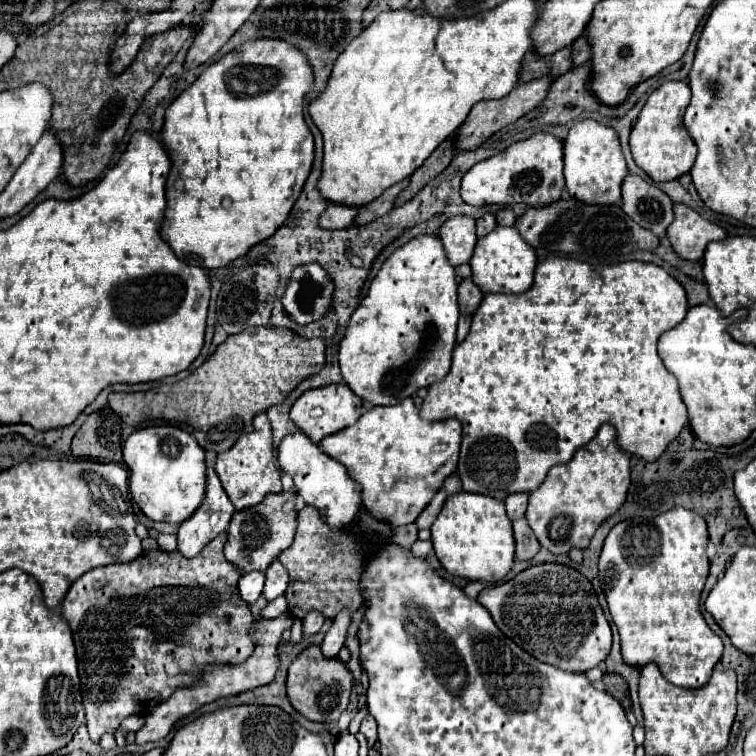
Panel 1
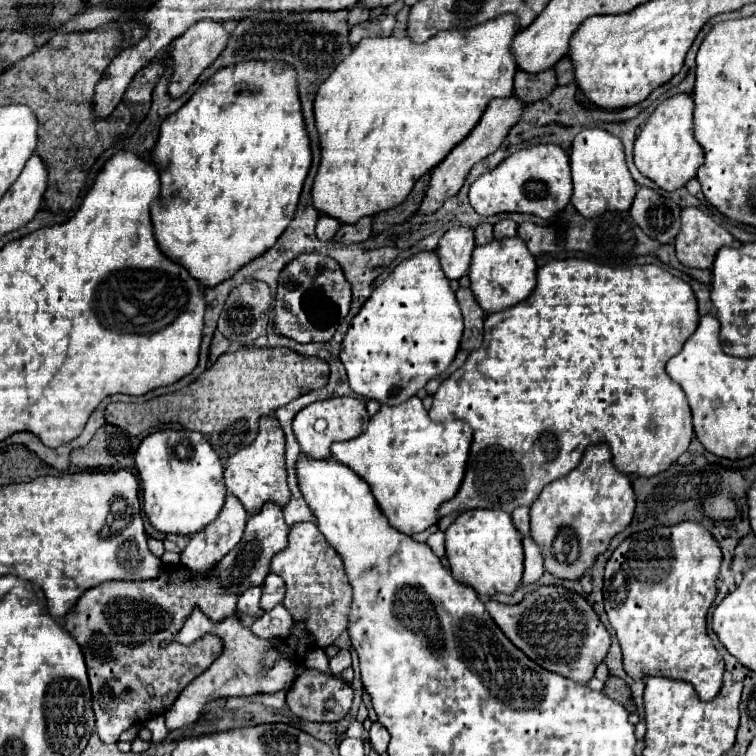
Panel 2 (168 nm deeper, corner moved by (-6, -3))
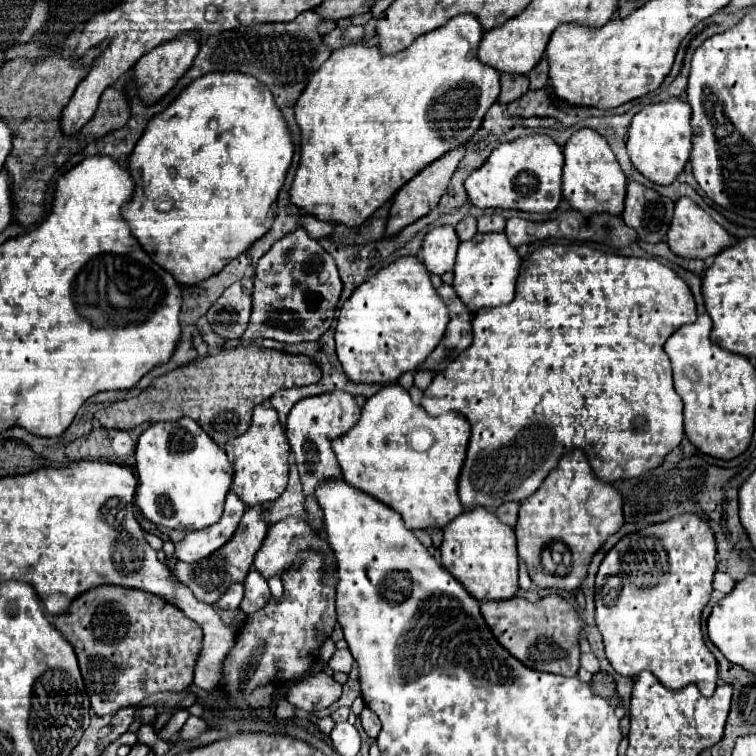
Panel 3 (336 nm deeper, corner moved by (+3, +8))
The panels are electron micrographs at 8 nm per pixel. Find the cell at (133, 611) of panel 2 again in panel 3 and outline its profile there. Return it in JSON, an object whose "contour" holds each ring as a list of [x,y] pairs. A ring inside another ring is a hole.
{"contour":[[[99,585],[81,593],[65,613],[57,615],[55,627],[77,653],[91,709],[99,717],[113,715],[121,707],[139,705],[145,697],[161,691],[185,691],[193,683],[193,669],[203,645],[203,631],[199,625],[187,619],[175,605],[159,595],[119,585]]]}

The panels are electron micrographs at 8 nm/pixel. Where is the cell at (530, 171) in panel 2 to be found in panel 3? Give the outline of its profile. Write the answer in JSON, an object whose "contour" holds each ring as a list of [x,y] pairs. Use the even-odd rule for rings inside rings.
{"contour":[[[527,135],[499,145],[489,159],[465,179],[469,201],[479,209],[503,207],[527,213],[549,213],[561,201],[561,147],[549,135]]]}

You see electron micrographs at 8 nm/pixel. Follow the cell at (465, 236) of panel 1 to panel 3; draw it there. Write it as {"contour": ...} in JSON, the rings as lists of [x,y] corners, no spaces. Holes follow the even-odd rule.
{"contour":[[[441,225],[431,229],[425,235],[423,249],[421,249],[421,259],[427,271],[437,275],[451,271],[455,265],[457,247],[459,247],[459,237],[453,225]]]}

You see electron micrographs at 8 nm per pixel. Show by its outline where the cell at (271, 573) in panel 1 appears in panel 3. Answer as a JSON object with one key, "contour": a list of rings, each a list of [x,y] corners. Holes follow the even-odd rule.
{"contour":[[[251,571],[245,579],[245,597],[241,601],[241,611],[245,613],[255,613],[259,611],[269,599],[271,599],[271,593],[269,593],[269,585],[267,585],[267,579],[263,579],[259,575],[259,571]]]}

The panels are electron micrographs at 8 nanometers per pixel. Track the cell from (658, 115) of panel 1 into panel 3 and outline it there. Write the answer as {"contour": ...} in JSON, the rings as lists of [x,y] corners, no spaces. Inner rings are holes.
{"contour":[[[679,97],[645,105],[629,125],[627,153],[635,169],[645,175],[651,183],[669,185],[683,171],[691,153],[691,105]]]}

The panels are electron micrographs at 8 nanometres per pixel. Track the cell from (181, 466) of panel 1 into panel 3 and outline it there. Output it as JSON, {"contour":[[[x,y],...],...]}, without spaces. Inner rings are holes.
{"contour":[[[181,417],[177,421],[153,423],[137,439],[135,459],[137,459],[135,469],[137,469],[137,479],[139,479],[135,503],[139,505],[141,513],[151,523],[165,525],[171,529],[181,529],[181,531],[197,531],[219,521],[223,513],[225,495],[229,493],[229,487],[231,487],[233,467],[225,451],[193,419]]]}

